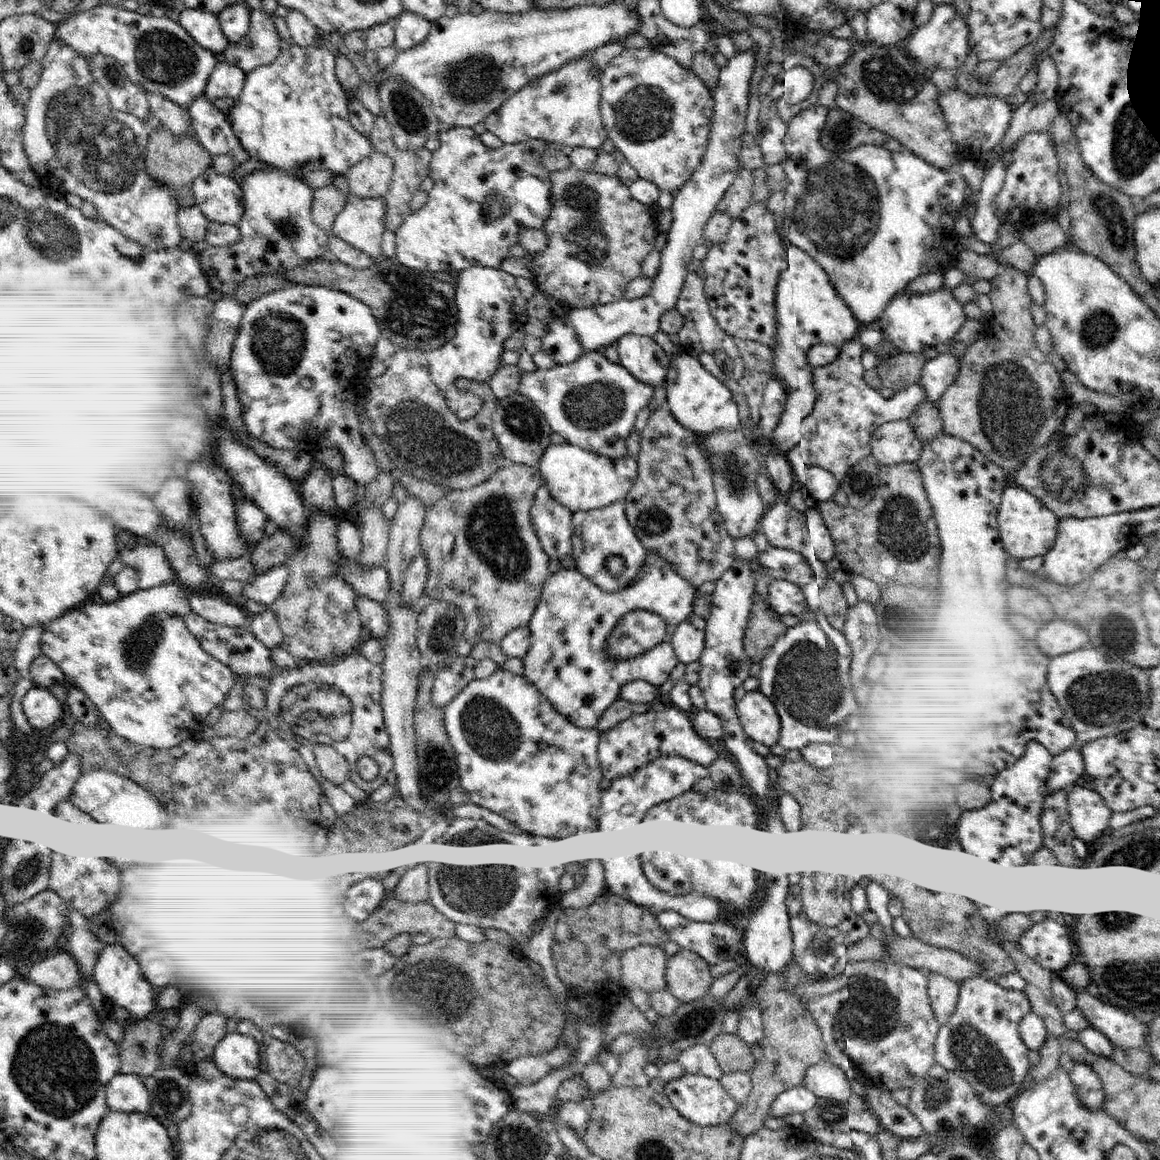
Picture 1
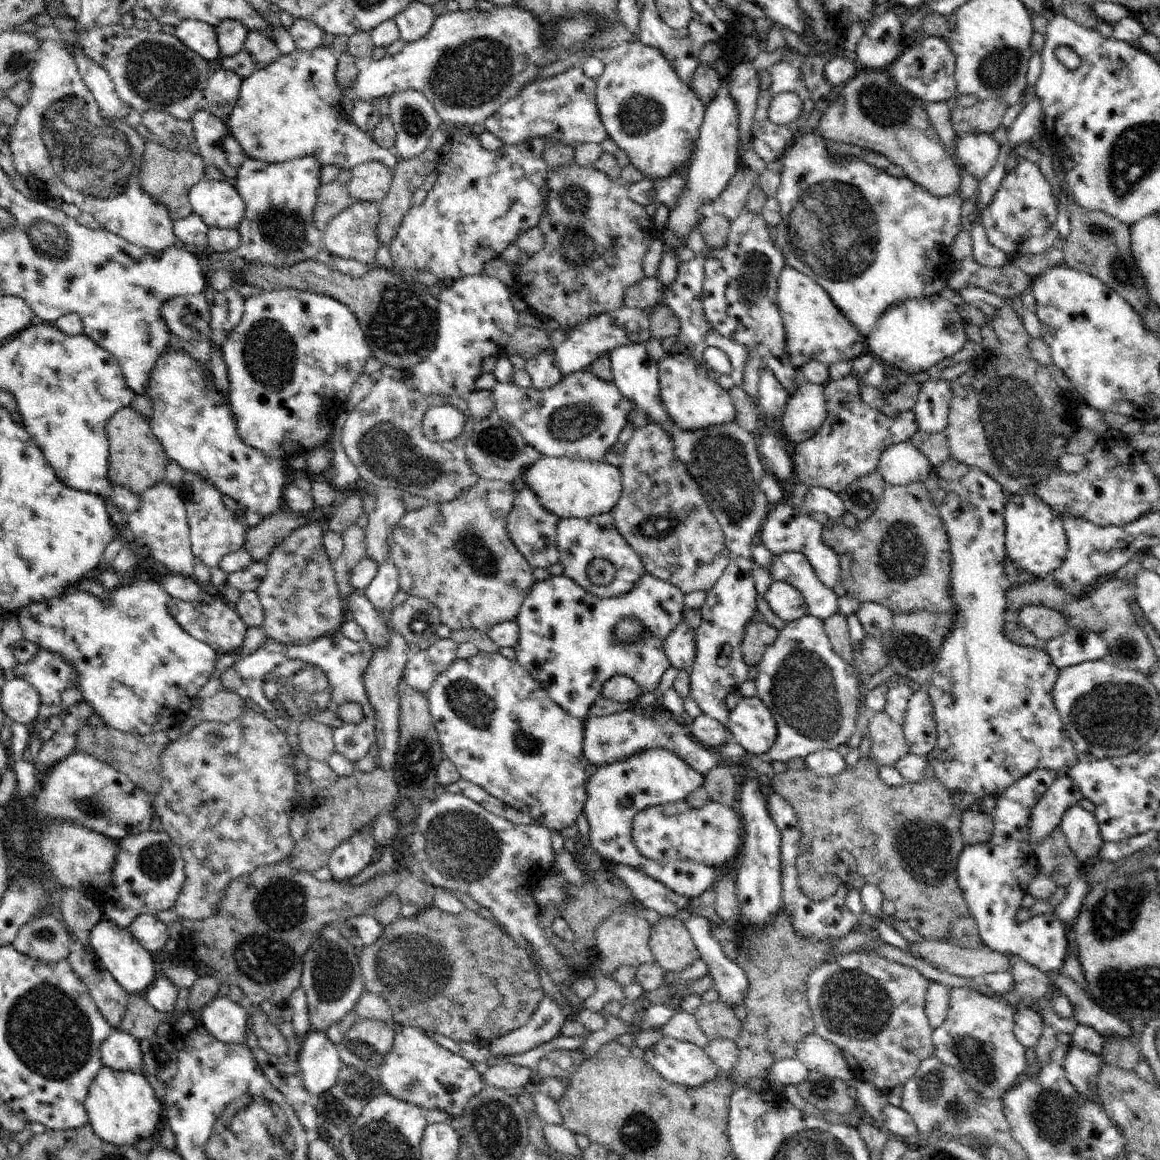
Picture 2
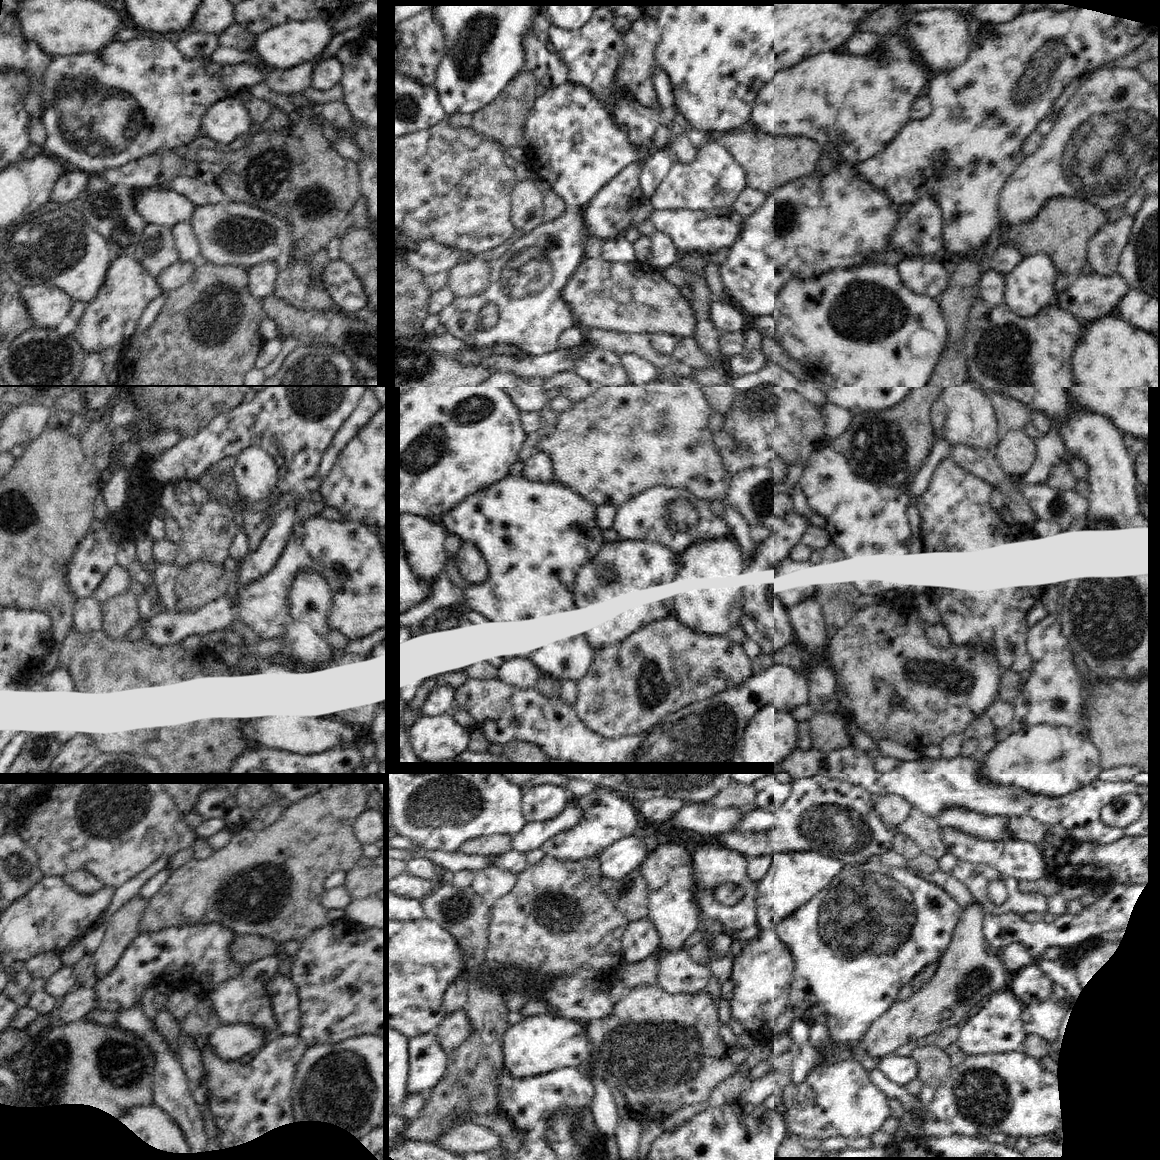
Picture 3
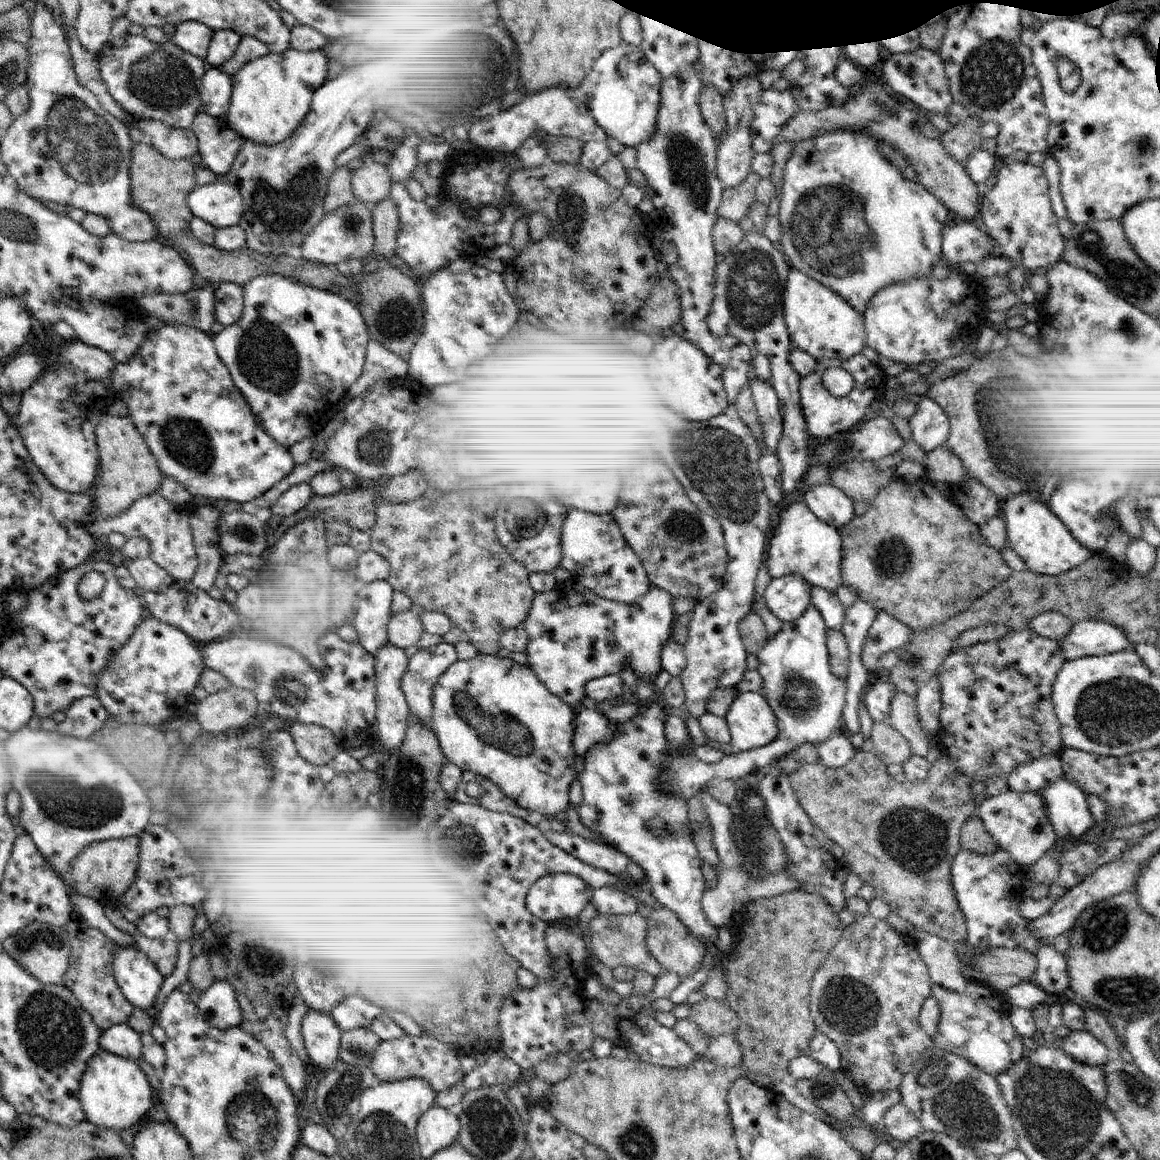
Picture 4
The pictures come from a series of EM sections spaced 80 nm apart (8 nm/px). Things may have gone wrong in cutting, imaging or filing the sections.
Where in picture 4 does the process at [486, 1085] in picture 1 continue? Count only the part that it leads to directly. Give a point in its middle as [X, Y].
[425, 1058]

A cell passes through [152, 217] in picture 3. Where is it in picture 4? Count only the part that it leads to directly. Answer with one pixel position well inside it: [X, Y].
[322, 1036]

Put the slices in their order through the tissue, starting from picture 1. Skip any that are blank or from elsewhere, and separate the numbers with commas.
1, 2, 3, 4

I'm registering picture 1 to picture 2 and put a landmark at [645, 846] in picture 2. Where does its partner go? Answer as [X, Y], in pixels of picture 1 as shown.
[656, 873]

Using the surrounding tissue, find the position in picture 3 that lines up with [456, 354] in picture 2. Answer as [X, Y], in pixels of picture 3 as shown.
[836, 499]

